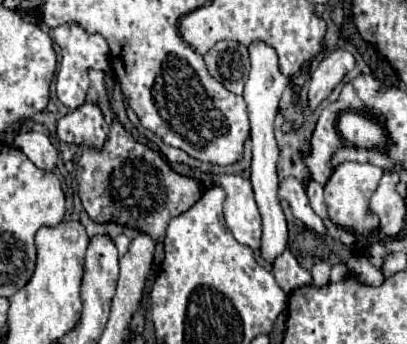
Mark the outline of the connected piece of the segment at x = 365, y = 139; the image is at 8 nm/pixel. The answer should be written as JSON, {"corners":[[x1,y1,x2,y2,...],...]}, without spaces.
{"corners":[[342,112,338,118,338,132,348,144,368,150,384,148,388,144,384,128,362,112]]}

